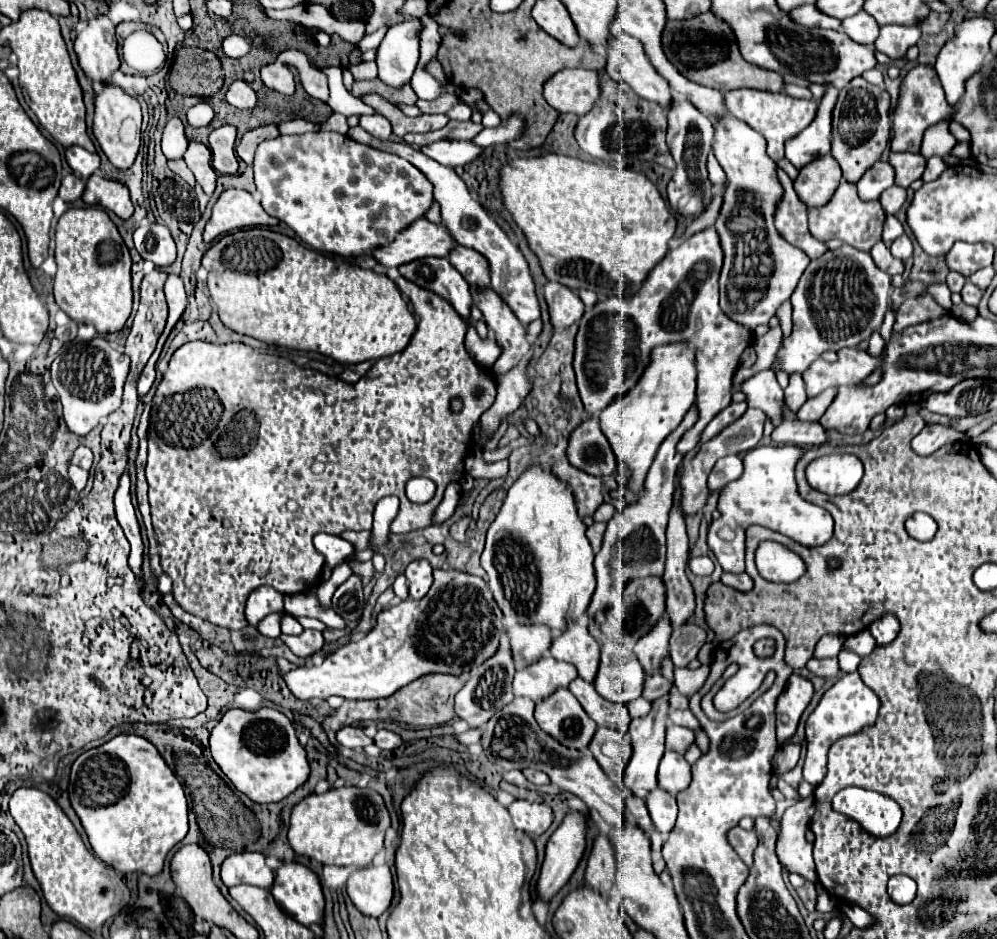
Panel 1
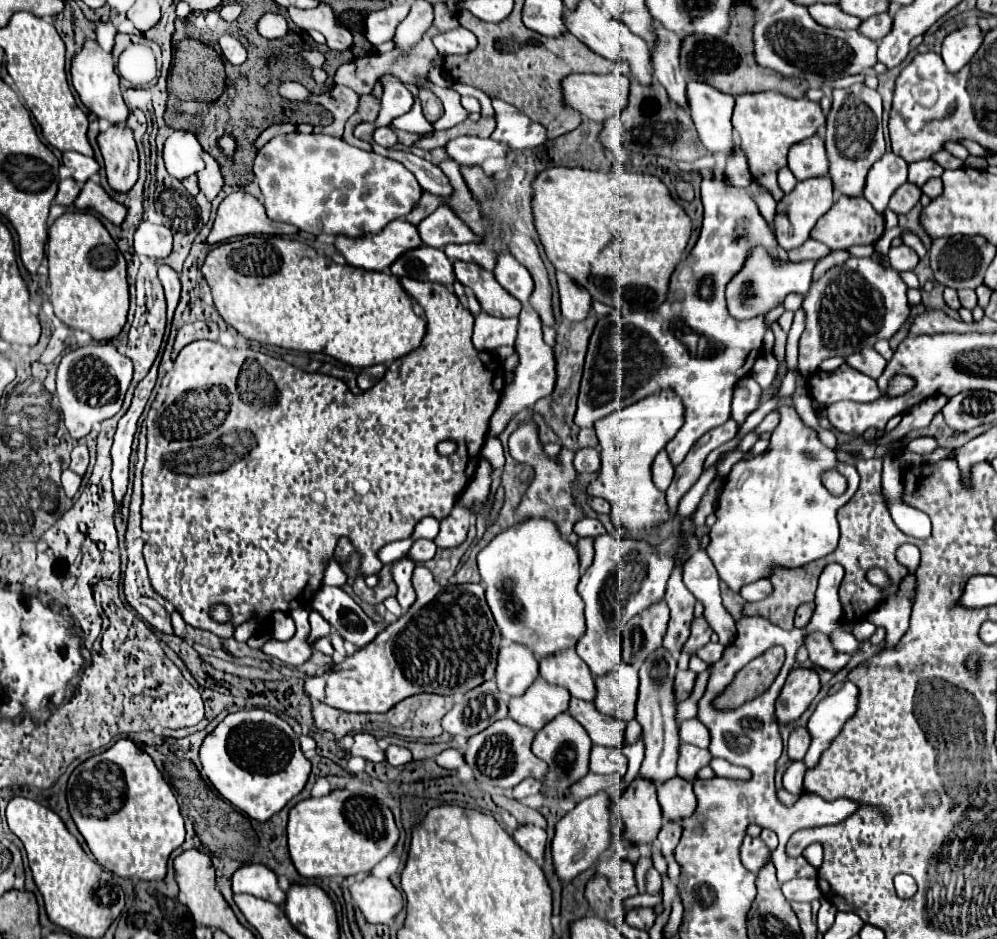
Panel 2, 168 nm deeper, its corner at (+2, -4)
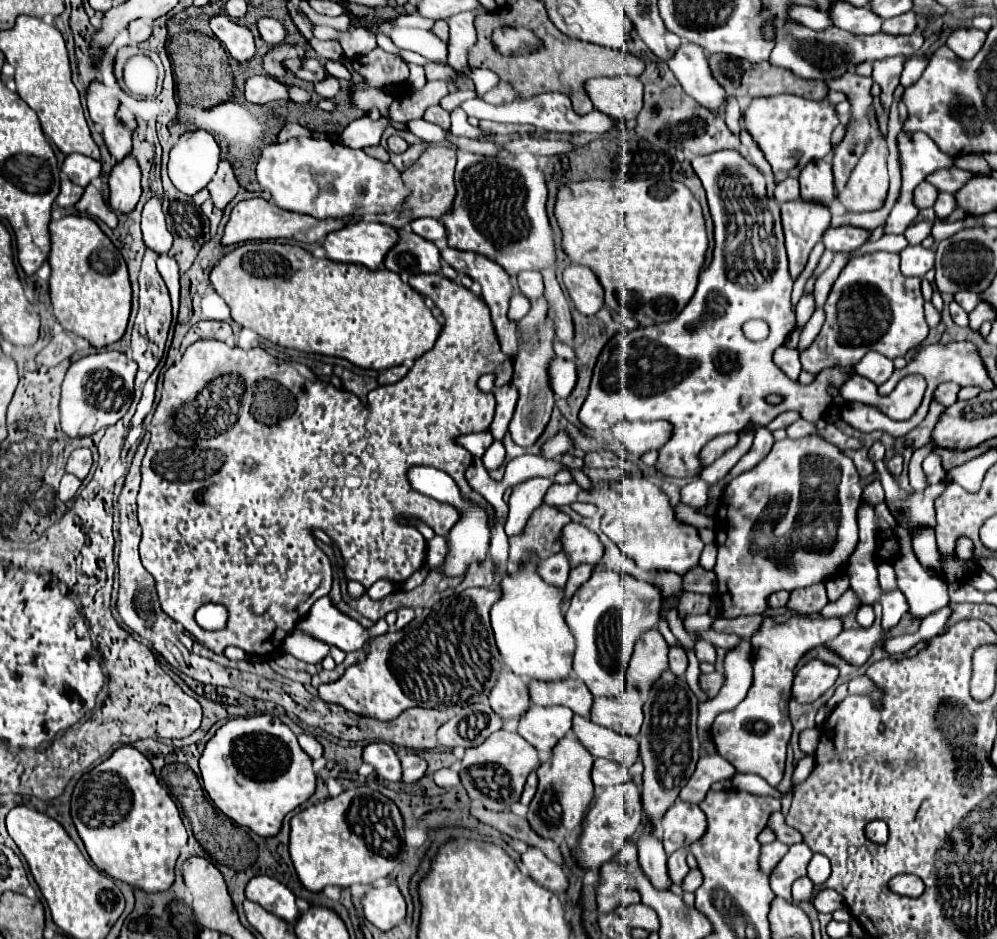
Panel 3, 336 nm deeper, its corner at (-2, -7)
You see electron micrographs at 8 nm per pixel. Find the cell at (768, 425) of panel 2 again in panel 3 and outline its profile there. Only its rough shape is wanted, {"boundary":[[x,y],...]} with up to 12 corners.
{"boundary":[[797,420],[787,428],[791,440],[821,436],[815,424]]}

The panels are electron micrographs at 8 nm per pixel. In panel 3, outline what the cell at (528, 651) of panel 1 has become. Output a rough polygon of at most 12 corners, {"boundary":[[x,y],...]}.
{"boundary":[[499,674],[489,704],[503,722],[519,718],[531,704],[527,684]]}

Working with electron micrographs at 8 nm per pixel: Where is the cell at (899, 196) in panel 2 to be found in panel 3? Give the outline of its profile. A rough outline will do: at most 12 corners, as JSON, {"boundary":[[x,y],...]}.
{"boundary":[[929,182],[915,188],[913,202],[923,210],[931,208],[939,190]]}

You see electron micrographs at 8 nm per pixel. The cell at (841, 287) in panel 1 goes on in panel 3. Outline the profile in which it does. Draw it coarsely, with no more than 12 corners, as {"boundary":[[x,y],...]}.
{"boundary":[[899,254],[847,262],[803,370],[919,346],[921,278]]}

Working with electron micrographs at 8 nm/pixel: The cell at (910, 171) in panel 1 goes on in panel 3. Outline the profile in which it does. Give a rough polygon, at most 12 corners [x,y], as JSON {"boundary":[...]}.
{"boundary":[[943,168],[927,176],[941,192],[957,194],[975,174]]}

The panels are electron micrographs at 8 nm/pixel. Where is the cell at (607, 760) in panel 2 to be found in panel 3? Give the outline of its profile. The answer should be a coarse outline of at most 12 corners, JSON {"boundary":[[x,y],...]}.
{"boundary":[[597,758],[593,764],[595,786],[629,782],[629,772],[615,762]]}

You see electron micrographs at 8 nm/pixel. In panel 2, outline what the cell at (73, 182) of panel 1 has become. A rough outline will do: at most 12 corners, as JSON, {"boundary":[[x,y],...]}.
{"boundary":[[73,179],[59,183],[55,201],[73,205],[81,187]]}

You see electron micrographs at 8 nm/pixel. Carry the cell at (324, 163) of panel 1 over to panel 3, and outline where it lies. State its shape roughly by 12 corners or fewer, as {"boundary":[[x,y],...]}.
{"boundary":[[317,138],[267,146],[257,180],[315,218],[395,210],[391,162]]}

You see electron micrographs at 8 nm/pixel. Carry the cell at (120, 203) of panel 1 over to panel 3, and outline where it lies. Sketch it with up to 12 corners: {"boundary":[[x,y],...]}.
{"boundary":[[87,186],[75,208],[117,226],[115,212],[95,186]]}

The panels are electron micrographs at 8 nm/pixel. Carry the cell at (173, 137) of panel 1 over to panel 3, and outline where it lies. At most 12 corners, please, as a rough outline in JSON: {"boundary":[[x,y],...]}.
{"boundary":[[205,130],[185,132],[169,154],[173,186],[193,196],[219,164]]}

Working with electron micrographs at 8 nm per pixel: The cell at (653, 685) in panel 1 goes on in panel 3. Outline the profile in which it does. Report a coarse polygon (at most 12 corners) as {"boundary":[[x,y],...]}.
{"boundary":[[701,674],[699,684],[711,698],[719,694],[725,674]]}

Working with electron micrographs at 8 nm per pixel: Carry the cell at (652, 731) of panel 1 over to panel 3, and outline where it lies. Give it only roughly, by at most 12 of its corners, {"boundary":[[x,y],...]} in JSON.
{"boundary":[[641,828],[639,864],[653,888],[669,890],[667,854]]}

